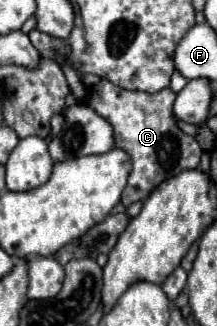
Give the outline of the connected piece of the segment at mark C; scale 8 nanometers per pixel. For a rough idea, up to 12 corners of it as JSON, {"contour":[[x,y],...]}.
{"contour":[[101,79],[89,105],[131,157],[121,203],[197,169],[201,147],[175,125],[175,93]]}

